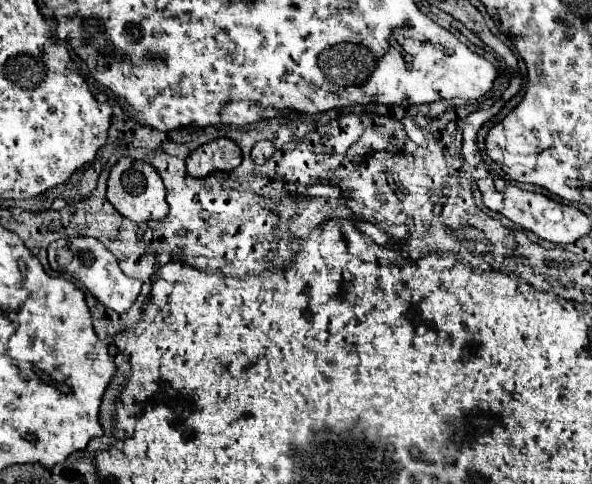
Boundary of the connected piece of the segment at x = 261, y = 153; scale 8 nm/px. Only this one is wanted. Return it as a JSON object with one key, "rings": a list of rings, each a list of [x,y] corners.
{"rings":[[[260,141],[252,147],[252,161],[256,165],[262,165],[268,157],[272,157],[274,153],[274,143],[272,141]]]}

